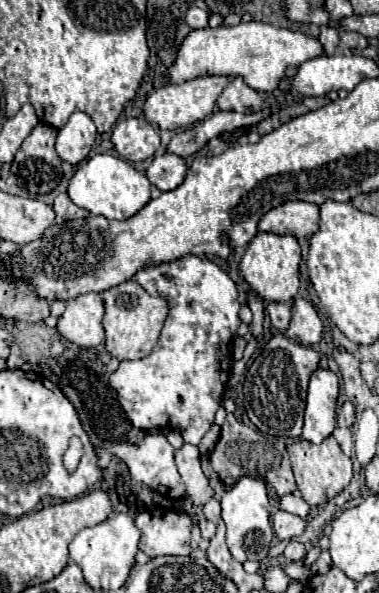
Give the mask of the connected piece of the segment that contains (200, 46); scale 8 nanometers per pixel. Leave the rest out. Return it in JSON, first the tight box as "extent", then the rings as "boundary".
{"extent":[169,22,325,94],"boundary":[[[241,22],[237,26],[219,28],[203,28],[193,30],[181,44],[177,52],[177,60],[169,70],[171,82],[185,82],[201,76],[233,76],[243,78],[247,86],[257,92],[271,94],[277,90],[279,80],[283,78],[287,68],[299,68],[303,62],[311,58],[319,58],[325,54],[325,48],[317,38],[311,38],[303,32],[277,28],[267,22]]]}

